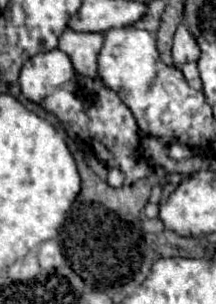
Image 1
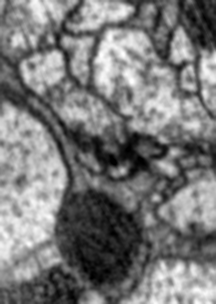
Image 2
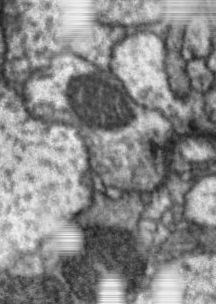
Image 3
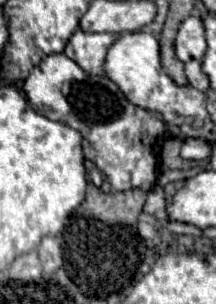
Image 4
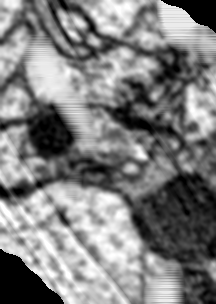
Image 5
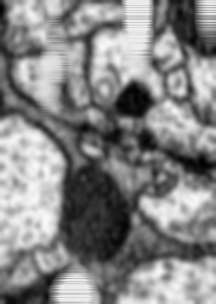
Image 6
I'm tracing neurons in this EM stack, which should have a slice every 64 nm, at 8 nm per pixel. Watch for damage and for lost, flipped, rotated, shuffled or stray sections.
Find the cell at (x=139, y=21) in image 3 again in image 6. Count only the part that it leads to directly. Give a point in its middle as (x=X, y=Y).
(x=89, y=15)

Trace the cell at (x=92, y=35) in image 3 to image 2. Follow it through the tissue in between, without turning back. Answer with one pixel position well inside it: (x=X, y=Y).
(x=79, y=49)

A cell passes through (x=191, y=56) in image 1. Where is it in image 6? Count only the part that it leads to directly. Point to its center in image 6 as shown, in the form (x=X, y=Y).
(x=165, y=49)

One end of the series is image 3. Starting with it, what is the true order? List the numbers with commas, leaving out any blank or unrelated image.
3, 4, 5, 1, 2, 6

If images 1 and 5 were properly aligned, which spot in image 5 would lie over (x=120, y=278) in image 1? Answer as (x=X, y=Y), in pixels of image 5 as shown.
(x=209, y=228)

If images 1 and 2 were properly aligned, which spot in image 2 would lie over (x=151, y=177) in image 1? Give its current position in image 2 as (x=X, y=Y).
(x=156, y=173)

